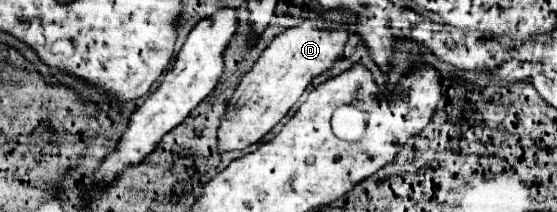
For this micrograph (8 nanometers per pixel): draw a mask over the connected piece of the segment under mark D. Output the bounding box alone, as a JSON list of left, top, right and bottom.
[217,20,349,152]

